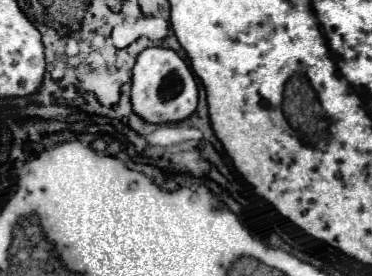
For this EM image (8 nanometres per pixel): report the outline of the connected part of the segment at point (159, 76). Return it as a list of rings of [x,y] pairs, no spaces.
[[[146,48],[140,52],[136,66],[132,70],[132,110],[144,122],[150,124],[168,124],[182,122],[196,112],[198,104],[198,86],[194,74],[186,66],[186,62],[168,48]]]

